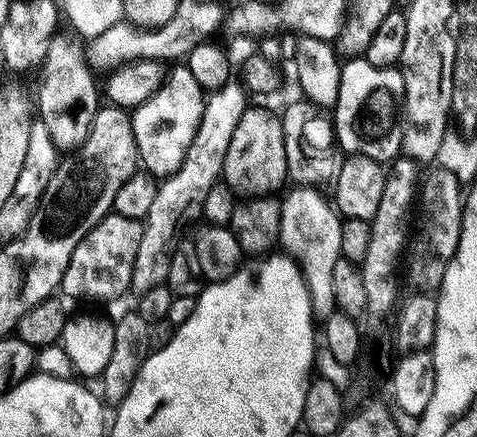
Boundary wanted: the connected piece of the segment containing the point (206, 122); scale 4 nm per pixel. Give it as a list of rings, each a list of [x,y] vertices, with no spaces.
[[[236,81],[228,82],[226,86],[220,87],[217,92],[205,98],[198,133],[182,165],[157,186],[154,205],[150,205],[148,218],[143,220],[142,245],[138,245],[138,257],[134,257],[131,286],[131,290],[136,291],[137,296],[167,284],[172,252],[178,246],[176,234],[180,231],[180,219],[199,220],[203,216],[206,193],[210,193],[210,189],[217,186],[221,178],[226,161],[226,149],[230,149],[230,137],[234,137],[234,129],[248,106],[250,106],[250,96]]]

